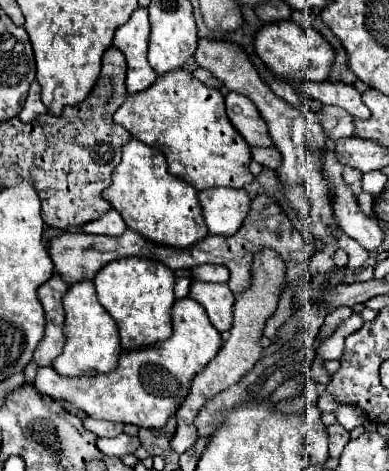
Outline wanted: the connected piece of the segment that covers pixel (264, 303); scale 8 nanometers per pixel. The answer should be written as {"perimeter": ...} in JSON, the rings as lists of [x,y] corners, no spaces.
{"perimeter":[[[268,248],[256,250],[254,252],[254,262],[252,262],[252,280],[250,280],[250,286],[246,288],[246,292],[236,294],[236,302],[234,302],[234,324],[232,324],[232,328],[228,332],[228,338],[226,338],[222,350],[218,352],[218,356],[200,374],[196,374],[196,378],[192,380],[192,386],[190,386],[190,392],[188,392],[184,404],[176,412],[178,430],[176,430],[176,436],[172,438],[172,450],[174,452],[184,454],[196,442],[194,418],[202,410],[202,406],[210,398],[214,398],[218,392],[222,392],[222,390],[238,384],[240,378],[246,376],[254,368],[254,364],[262,358],[260,338],[264,334],[264,324],[276,312],[278,298],[280,298],[284,286],[286,286],[286,264],[284,264],[284,260],[280,260],[280,256],[276,252],[272,252],[272,250],[268,250]]]}

